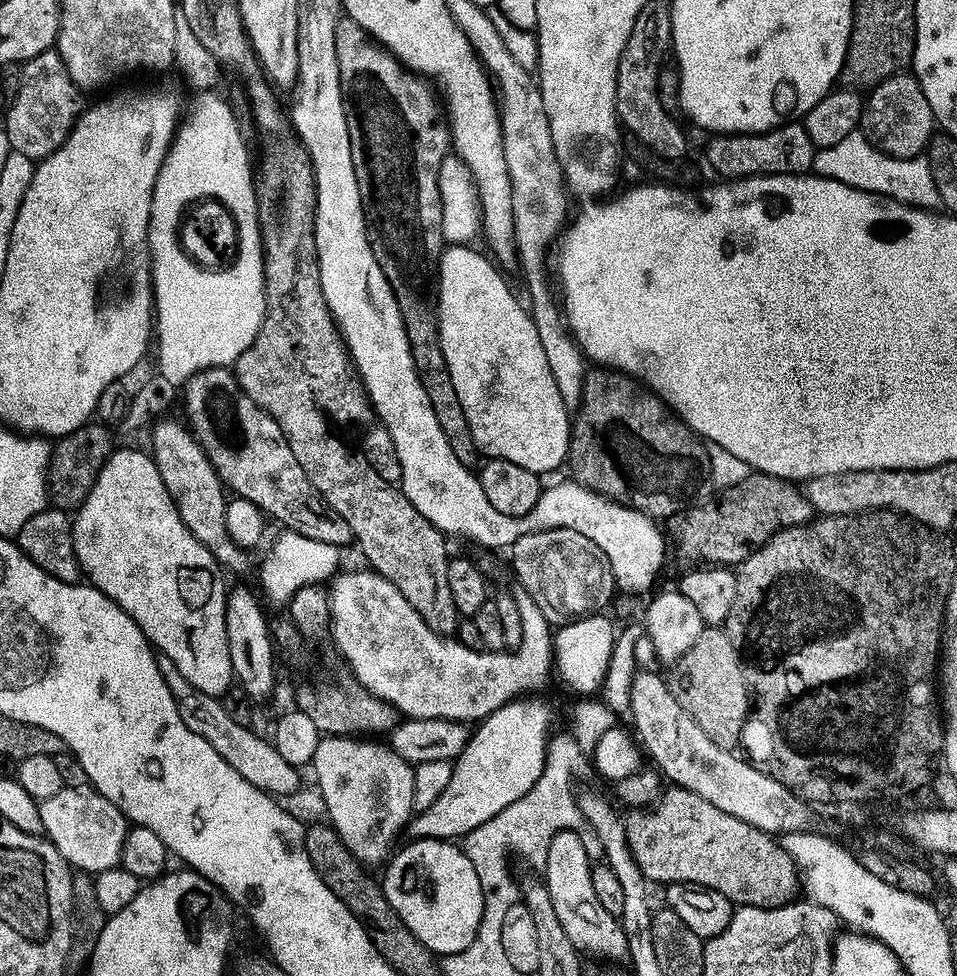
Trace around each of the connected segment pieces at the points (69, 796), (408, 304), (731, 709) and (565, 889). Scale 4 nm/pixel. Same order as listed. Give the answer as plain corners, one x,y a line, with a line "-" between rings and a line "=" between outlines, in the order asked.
64,787
54,798
39,801
43,835
73,869
89,874
110,871
120,864
124,839
130,827
127,816
95,790
=
376,43
370,52
364,52
364,60
348,60
348,64
338,62
340,86
343,99
346,101
350,142
352,143
352,161
354,174
358,178
358,194
362,198
364,208
364,229
368,232
370,250
374,250
374,258
378,258
378,266
382,274
386,274
386,282
390,282
390,290
394,290
394,298
398,302
398,310
402,314
402,326
406,326
406,338
410,342
410,354
414,358
414,370
418,374
418,382
422,382
422,390
426,390
426,398
430,398
430,407
434,410
434,418
438,418
438,426
442,426
442,434
448,436
450,450
462,463
472,466
477,463
478,453
474,446
474,438
470,435
470,422
466,422
466,414
462,414
462,402
458,402
458,394
454,391
454,381
450,378
450,366
446,366
446,354
442,354
440,341
440,255
444,253
446,241
442,234
442,198
438,194
438,170
442,162
450,154
452,133
448,130
448,122
442,111
438,92
425,77
407,69
397,57
393,56
383,44
=
705,627
698,642
694,642
694,646
682,654
671,672
670,687
686,713
718,746
735,749
740,744
744,721
750,715
750,689
741,654
734,642
730,642
723,627
=
579,831
559,832
550,842
546,862
542,869
544,885
548,887
550,902
558,913
558,922
566,930
566,938
581,954
601,952
612,960
628,960
628,943
626,934
620,928
620,921
615,916
606,914
602,902
598,902
594,885
590,882
593,861
588,860
588,848
580,837

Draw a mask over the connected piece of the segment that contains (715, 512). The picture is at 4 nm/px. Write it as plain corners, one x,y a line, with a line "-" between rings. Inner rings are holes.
753,471
746,478
742,478
742,482
723,489
715,497
714,502
707,506
697,506
686,512
677,512
675,516
667,517
666,528
668,524
667,531
670,533
671,543
672,540
676,543
682,559
696,560
692,562
704,561
712,566
739,566
753,550
762,547
775,532
781,532
790,526
807,524
813,516
812,503
805,498
803,491
793,481
783,480
765,472

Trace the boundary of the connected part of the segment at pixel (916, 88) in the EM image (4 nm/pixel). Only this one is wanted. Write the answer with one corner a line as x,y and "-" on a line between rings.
897,74
875,85
864,100
860,128
876,147
892,156
921,155
934,135
934,121
930,102
926,102
926,94
922,94
922,86
915,75

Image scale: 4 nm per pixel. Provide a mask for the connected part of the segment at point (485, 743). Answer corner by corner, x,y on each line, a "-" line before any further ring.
517,698
510,701
509,704
504,704
496,712
492,712
490,715
485,716
480,728
471,733
471,737
468,744
464,748
464,752
457,757
452,764
452,777
450,782
446,785
446,790
443,790
442,794
438,795
438,798
432,805
426,809
417,811
413,815
412,819
408,821
406,825
406,832
409,832
409,837
418,840
446,840
449,842
455,841
457,838
463,838
468,833
475,830
478,826
482,826
482,822
490,822
490,818
494,818
494,814
498,814
502,810
506,810
506,806
510,806
510,802
518,802
518,798
522,798
522,794
526,794
526,790
530,790
530,786
534,786
534,782
538,782
538,778
542,774
544,769
544,753
548,750
548,742
550,739
550,731
548,727
552,724
552,708
544,700
528,700
532,698

